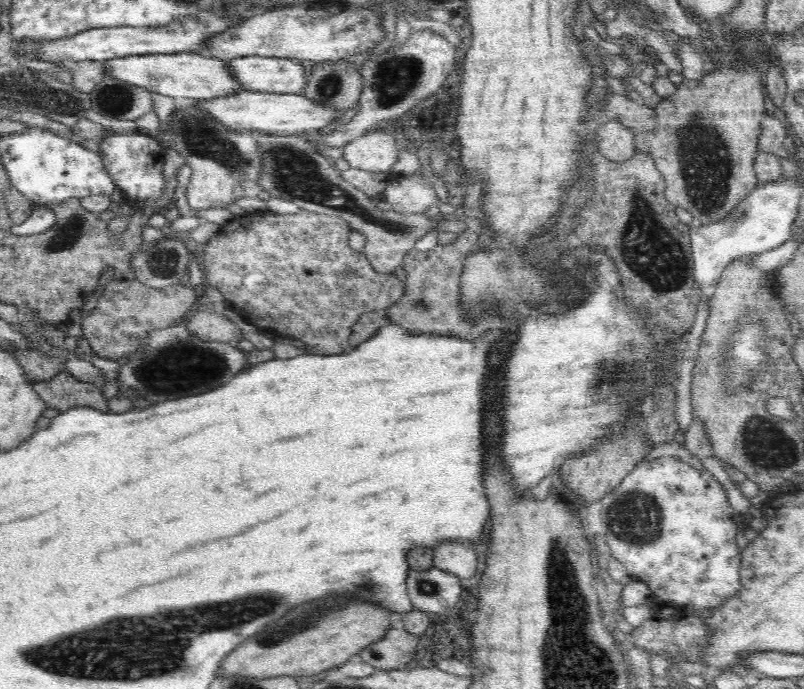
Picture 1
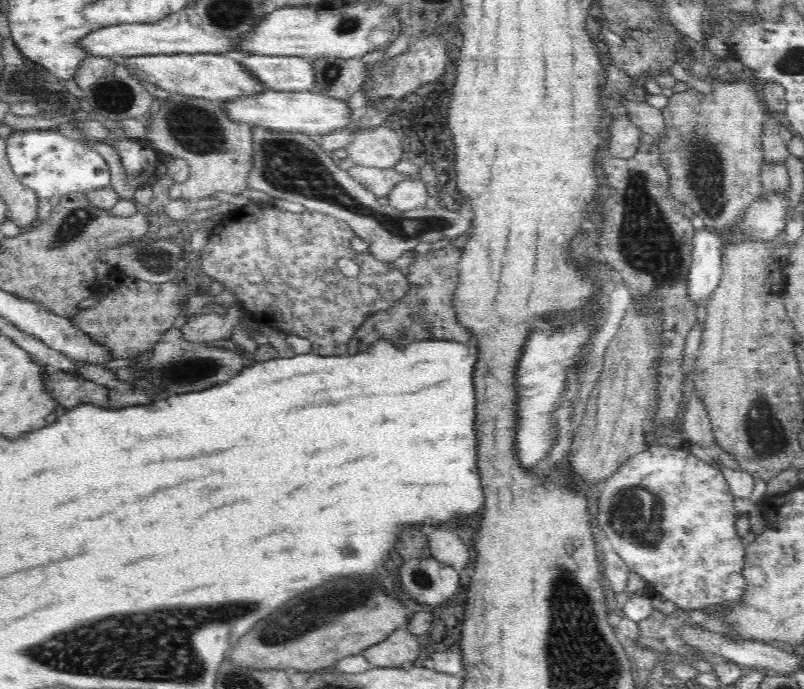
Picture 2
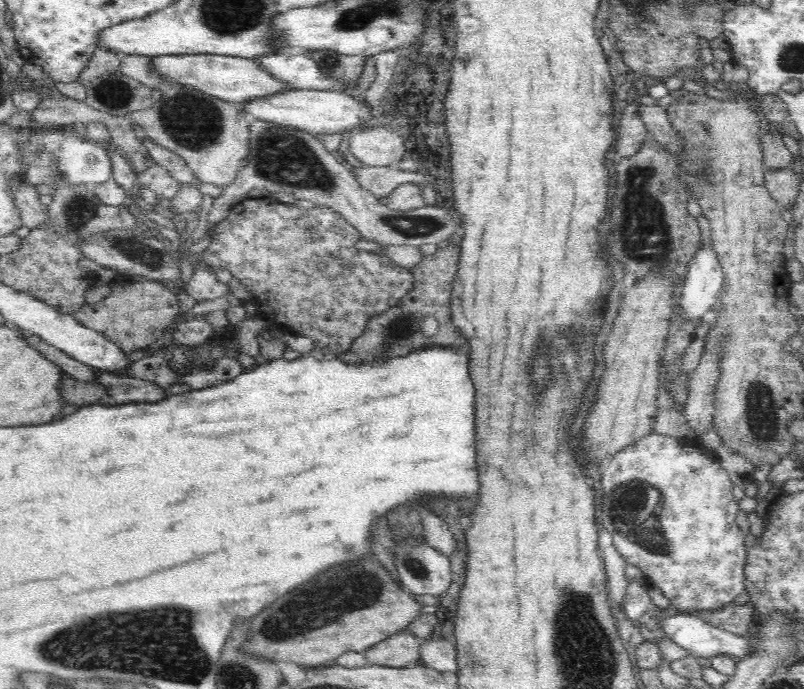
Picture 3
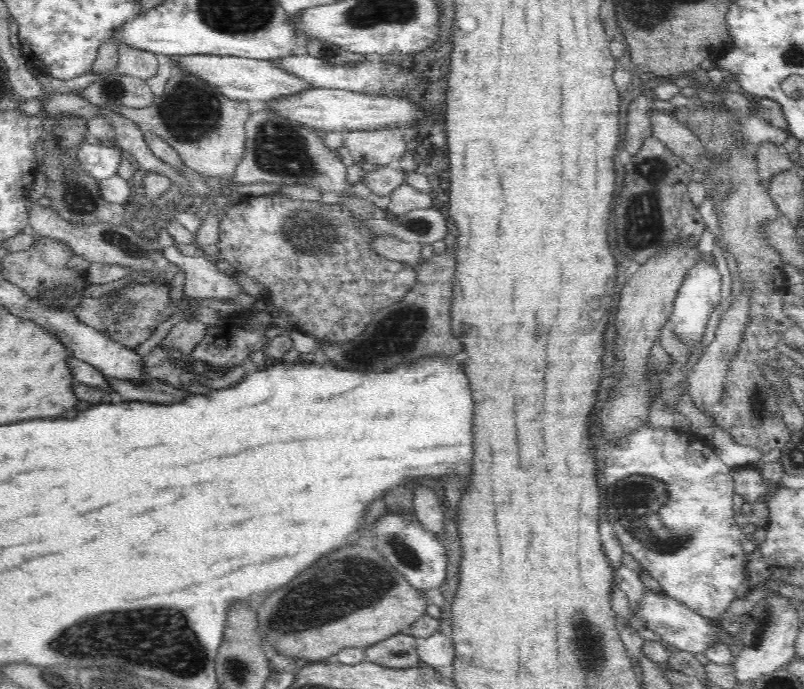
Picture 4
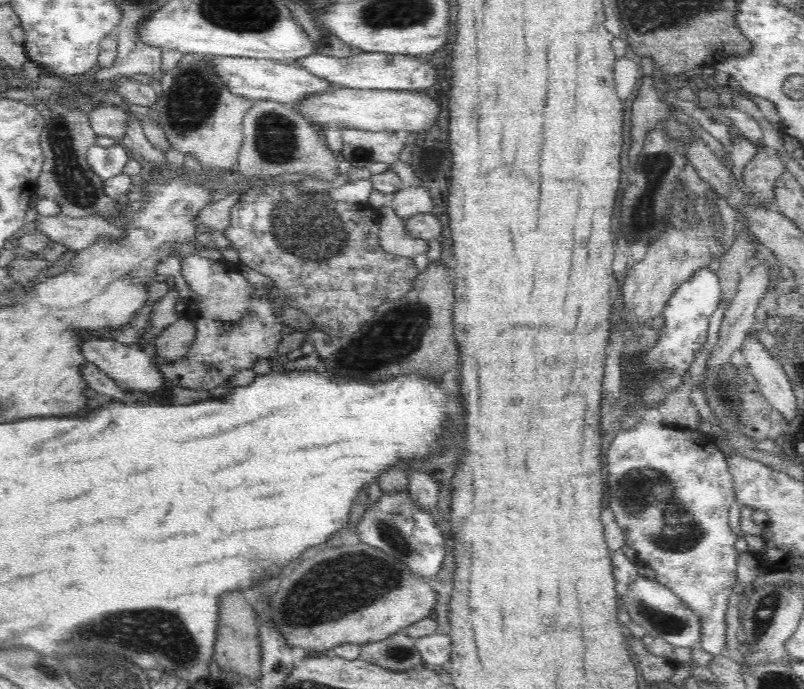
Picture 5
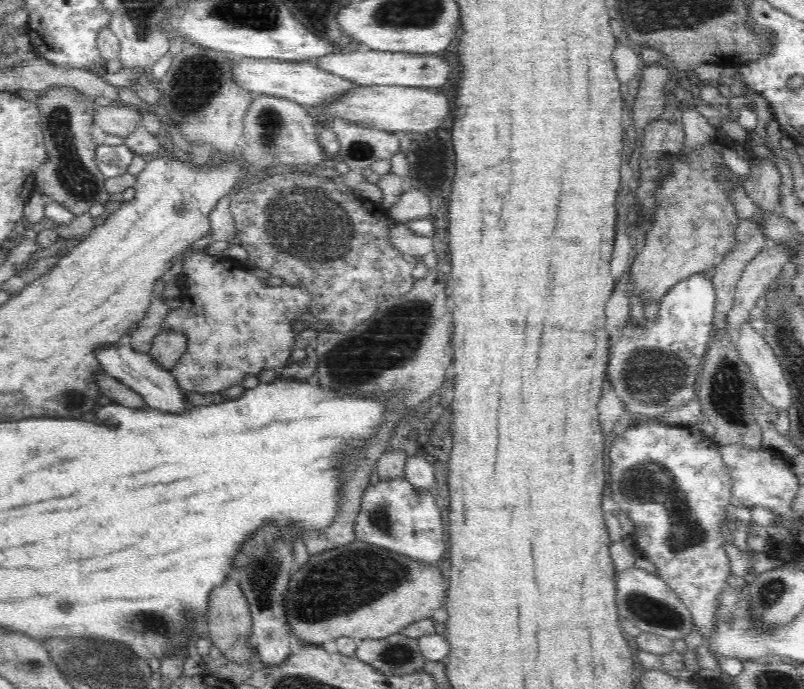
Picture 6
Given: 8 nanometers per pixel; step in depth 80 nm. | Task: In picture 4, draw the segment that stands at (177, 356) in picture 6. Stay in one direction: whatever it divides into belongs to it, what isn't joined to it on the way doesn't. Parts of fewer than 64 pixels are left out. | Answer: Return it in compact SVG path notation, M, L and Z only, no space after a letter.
M190 318L188 321L176 324L160 346L166 350L168 355L179 350L185 357L189 357L195 346L202 343L206 334L207 326L194 318Z

